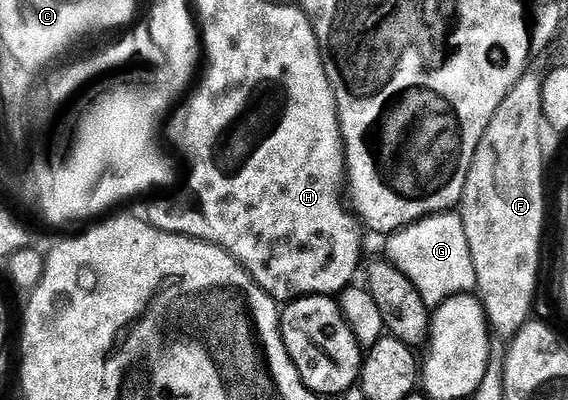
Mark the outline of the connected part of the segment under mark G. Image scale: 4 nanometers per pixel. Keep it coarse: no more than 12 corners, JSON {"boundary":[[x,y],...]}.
{"boundary":[[459,216],[391,234],[387,260],[429,307],[476,289]]}

